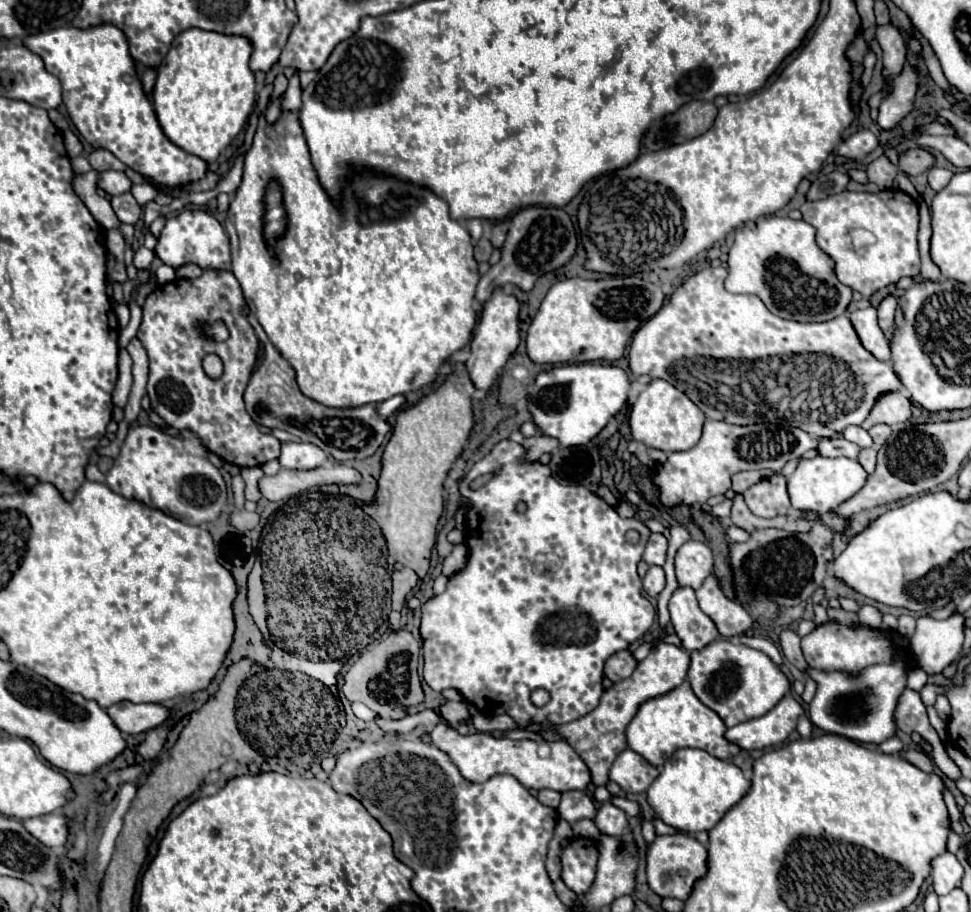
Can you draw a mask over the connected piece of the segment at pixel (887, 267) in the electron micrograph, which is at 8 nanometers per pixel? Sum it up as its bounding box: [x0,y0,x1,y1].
[801,190,921,298]

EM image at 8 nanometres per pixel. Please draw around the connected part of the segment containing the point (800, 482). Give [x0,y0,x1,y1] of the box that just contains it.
[787,458,867,532]

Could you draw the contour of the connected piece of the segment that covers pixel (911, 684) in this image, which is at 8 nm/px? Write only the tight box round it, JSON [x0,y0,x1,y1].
[907,667,928,691]

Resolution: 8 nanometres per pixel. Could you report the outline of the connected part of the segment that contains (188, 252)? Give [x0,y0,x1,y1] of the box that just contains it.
[155,210,231,270]

